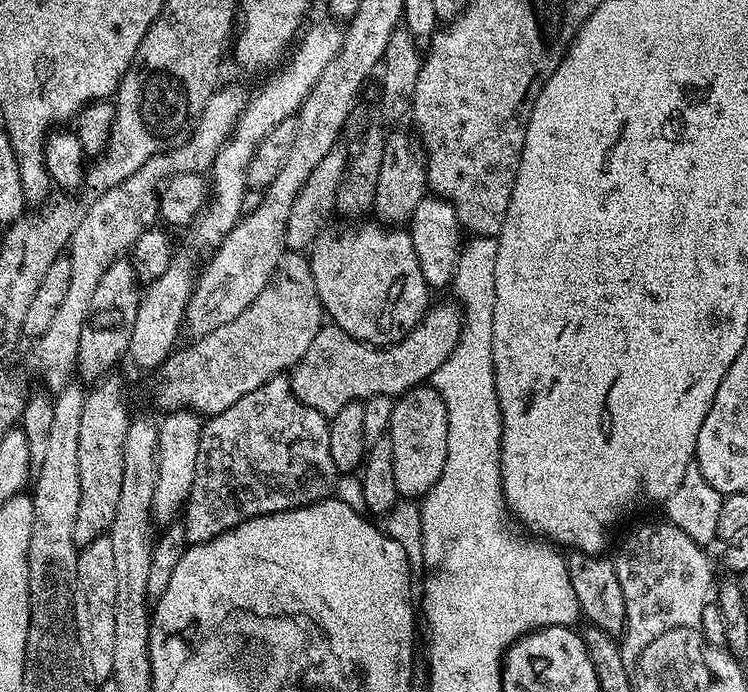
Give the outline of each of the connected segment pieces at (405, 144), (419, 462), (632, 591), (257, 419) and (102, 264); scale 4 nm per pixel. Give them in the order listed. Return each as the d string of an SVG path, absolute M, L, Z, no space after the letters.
M411 131L408 132L392 132L384 136L382 167L378 170L372 212L385 226L407 225L414 210L418 210L418 202L422 202L429 191L428 162L424 158L423 143Z
M427 383L395 397L387 430L394 450L394 482L404 498L422 498L438 482L442 466L446 466L446 406L438 390Z
M666 520L644 524L641 528L634 529L633 532L625 538L624 545L620 548L620 553L618 553L617 556L614 556L614 563L616 565L616 573L618 574L618 586L622 586L622 602L624 602L626 606L624 631L618 640L622 660L626 660L626 666L628 662L632 662L632 650L636 652L636 648L642 648L642 644L646 646L646 642L648 642L650 638L654 638L656 634L660 634L664 628L668 628L668 624L676 624L676 622L680 622L680 624L696 624L696 620L702 620L702 610L709 604L710 593L714 588L714 579L712 580L712 564L708 561L708 556L704 552L707 551L705 551L701 545L695 544L681 528L668 523Z
M284 374L270 378L262 386L258 386L258 390L250 390L250 394L246 394L246 398L238 398L238 402L234 402L234 406L230 406L230 410L222 410L222 414L207 417L203 421L200 437L198 438L198 462L194 470L194 482L190 486L188 499L184 501L182 509L182 523L186 530L186 538L189 545L210 542L214 538L218 538L226 530L230 530L234 526L238 526L255 516L285 512L291 508L301 508L303 504L317 504L319 500L329 499L333 495L338 479L338 473L334 466L334 458L330 458L329 423L329 417L323 416L322 413L310 406L301 404L296 399L296 396L292 392L291 379Z
M217 87L206 102L200 119L187 133L183 142L177 143L171 150L159 156L150 158L134 174L130 174L130 178L106 190L102 198L88 205L86 214L82 214L82 222L78 222L78 230L74 230L66 249L70 262L70 286L66 290L66 298L62 301L58 314L54 314L54 319L50 321L46 334L42 334L35 341L36 357L33 358L32 364L40 371L45 384L43 387L49 393L61 392L73 377L78 358L78 338L82 338L82 326L88 317L90 298L94 298L94 289L98 286L102 274L106 274L112 263L121 259L131 249L132 243L147 228L157 223L158 189L169 177L180 172L207 173L218 150L222 150L224 143L232 137L245 103L246 92L244 94L242 89Z

